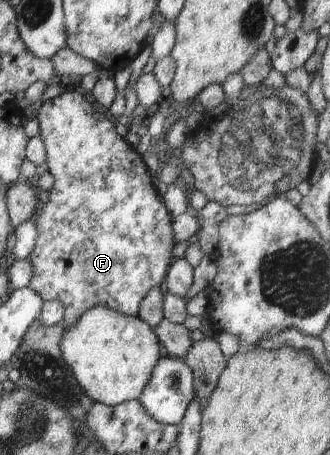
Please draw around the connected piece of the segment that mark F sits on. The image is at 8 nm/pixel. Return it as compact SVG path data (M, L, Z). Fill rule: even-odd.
M65 91L62 95L55 97L49 101L45 101L39 109L39 114L35 118L39 121L39 136L43 139L45 145L47 165L49 172L53 175L53 187L49 189L49 201L40 204L37 214L33 217L33 225L37 231L37 240L35 249L29 257L33 273L31 273L31 284L29 287L37 293L43 301L61 301L64 305L64 323L65 329L71 329L79 323L79 317L83 317L89 309L97 305L106 306L107 309L121 313L129 317L137 317L139 313L139 305L145 299L145 295L151 289L160 289L163 279L167 275L171 263L176 259L173 256L175 247L175 233L173 233L173 217L169 215L167 207L157 188L153 185L152 175L148 171L142 155L138 153L134 146L126 142L116 133L116 125L106 117L99 113L97 107L92 104L92 100L87 94L78 93L77 91Z

